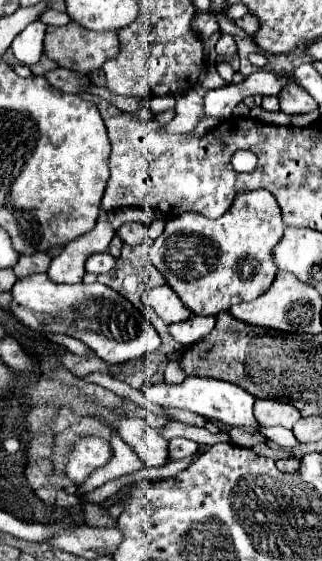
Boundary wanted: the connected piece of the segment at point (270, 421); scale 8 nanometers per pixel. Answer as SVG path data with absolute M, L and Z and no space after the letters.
M258 399L254 403L254 417L260 421L264 427L272 425L282 425L286 429L292 429L294 423L300 419L300 413L296 407L280 401L270 401L270 399Z

